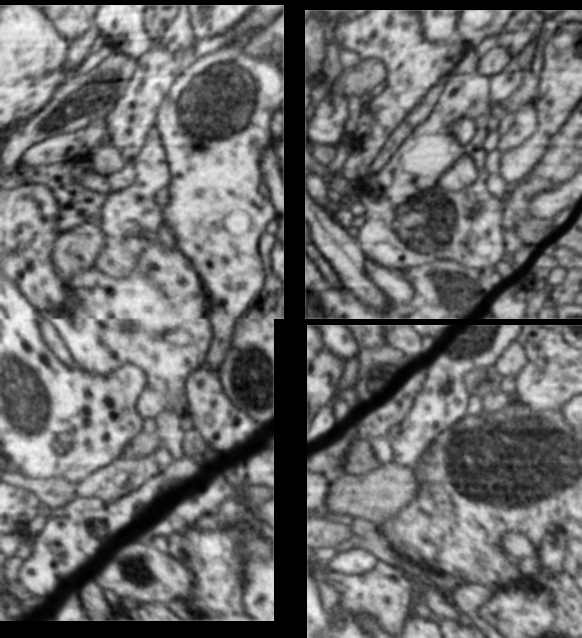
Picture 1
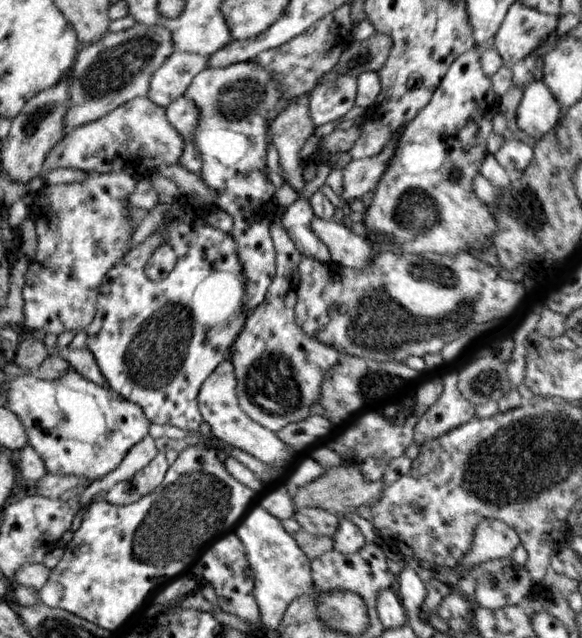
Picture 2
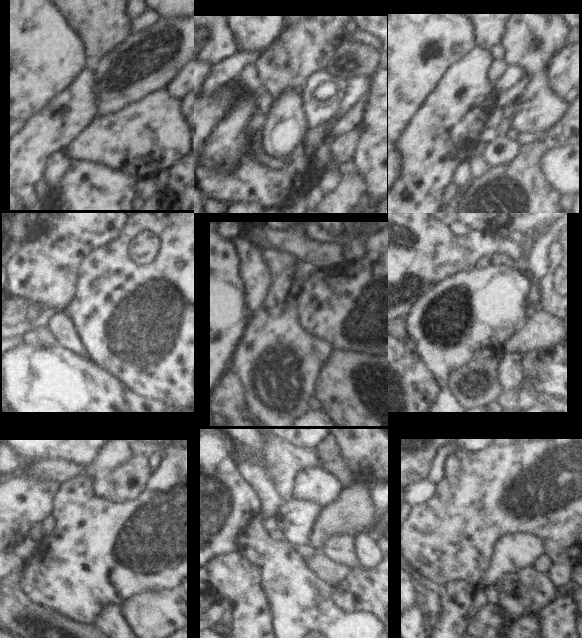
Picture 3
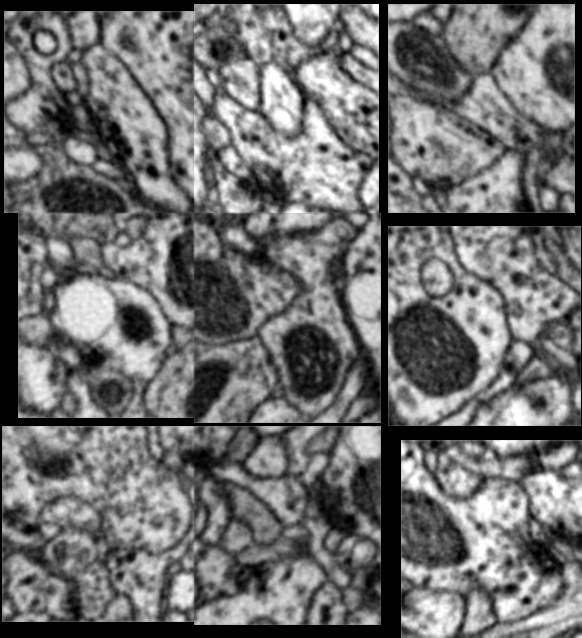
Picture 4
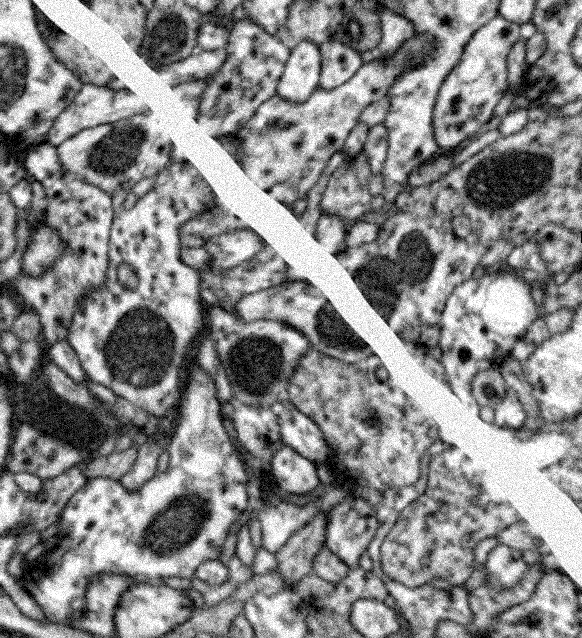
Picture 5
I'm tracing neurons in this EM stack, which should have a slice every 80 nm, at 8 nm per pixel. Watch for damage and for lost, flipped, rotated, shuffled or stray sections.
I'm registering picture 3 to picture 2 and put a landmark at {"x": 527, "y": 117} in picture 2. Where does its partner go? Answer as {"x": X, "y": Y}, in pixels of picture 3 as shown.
{"x": 515, "y": 114}

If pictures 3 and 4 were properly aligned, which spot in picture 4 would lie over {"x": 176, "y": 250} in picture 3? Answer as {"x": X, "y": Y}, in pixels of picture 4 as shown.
{"x": 405, "y": 276}

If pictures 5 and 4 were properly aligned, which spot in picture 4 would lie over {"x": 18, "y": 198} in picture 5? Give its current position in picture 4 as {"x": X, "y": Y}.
{"x": 545, "y": 202}

